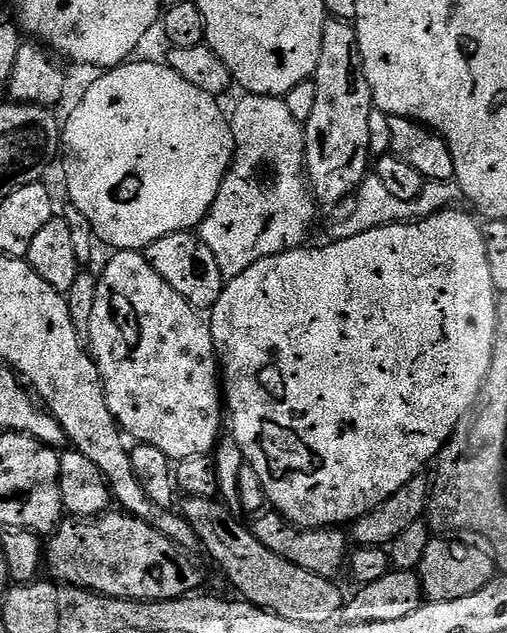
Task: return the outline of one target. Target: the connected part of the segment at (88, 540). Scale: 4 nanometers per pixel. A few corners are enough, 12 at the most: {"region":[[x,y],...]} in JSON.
{"region":[[137,516],[65,519],[46,572],[110,598],[199,589],[185,549]]}

